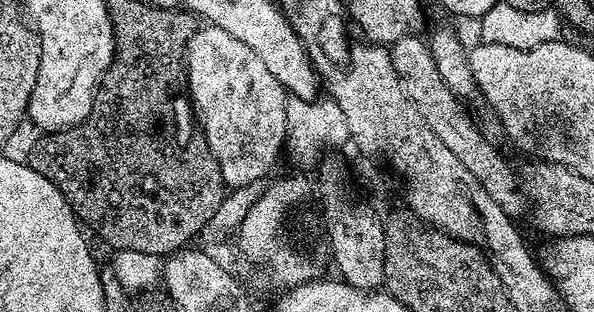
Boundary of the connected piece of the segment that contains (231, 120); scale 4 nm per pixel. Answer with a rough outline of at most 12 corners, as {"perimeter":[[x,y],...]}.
{"perimeter":[[202,25],[184,86],[227,188],[283,150],[288,96],[232,33]]}

